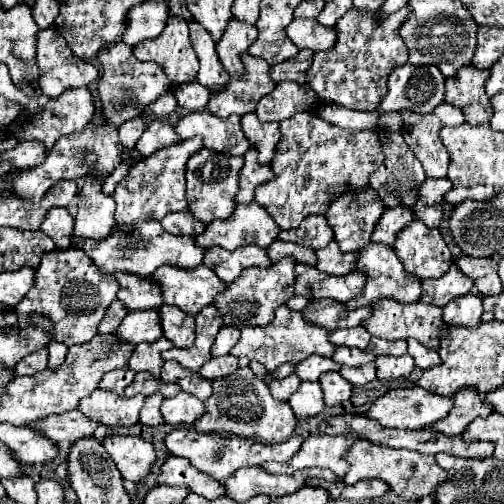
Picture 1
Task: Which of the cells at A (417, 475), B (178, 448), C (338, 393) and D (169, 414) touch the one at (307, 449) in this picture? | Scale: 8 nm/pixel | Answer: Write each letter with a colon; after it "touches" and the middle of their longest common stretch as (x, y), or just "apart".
A: touches (346, 459)
B: touches (297, 451)
C: apart
D: apart

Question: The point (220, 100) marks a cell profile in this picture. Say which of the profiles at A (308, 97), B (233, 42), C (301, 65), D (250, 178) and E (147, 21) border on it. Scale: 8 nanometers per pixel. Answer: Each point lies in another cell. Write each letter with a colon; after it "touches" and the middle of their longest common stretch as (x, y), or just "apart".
A: touches (263, 96)
B: touches (242, 65)
C: touches (269, 76)
D: apart
E: apart

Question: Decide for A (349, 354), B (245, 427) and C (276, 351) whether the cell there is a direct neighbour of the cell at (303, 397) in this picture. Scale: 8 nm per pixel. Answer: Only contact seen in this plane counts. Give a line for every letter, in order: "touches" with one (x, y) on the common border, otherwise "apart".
A: apart
B: touches (292, 411)
C: apart

